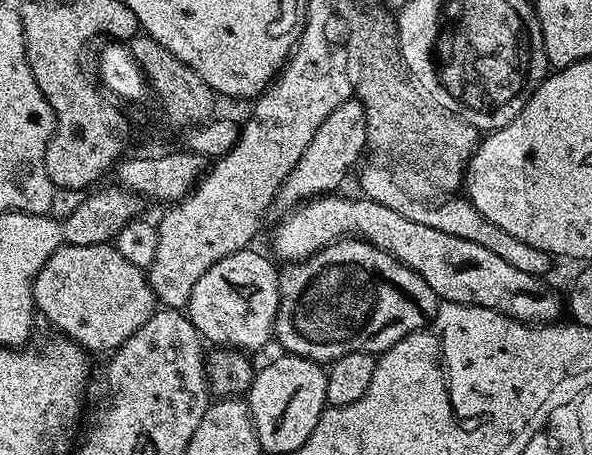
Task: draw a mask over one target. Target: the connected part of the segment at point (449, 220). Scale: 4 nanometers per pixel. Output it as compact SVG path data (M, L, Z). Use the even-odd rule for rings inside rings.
M368 165L360 173L360 189L367 200L382 203L382 207L390 207L390 211L398 211L398 215L406 215L414 223L422 223L422 227L434 227L434 231L446 231L446 235L454 235L458 239L470 239L470 243L478 243L478 247L486 247L486 251L494 251L505 263L510 263L518 271L526 271L526 275L538 278L545 276L544 272L554 264L553 258L538 247L530 247L530 243L522 243L522 239L514 239L502 227L494 227L494 223L486 221L472 205L472 202L458 198L458 195L440 199L437 205L431 205L420 197L411 197L400 186L400 181L384 165Z

